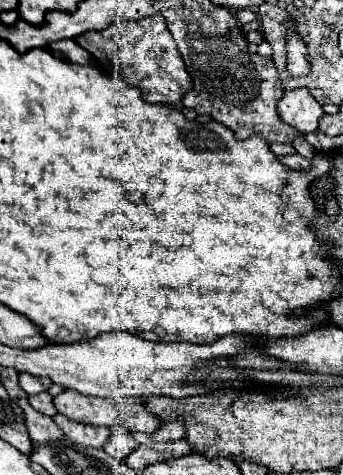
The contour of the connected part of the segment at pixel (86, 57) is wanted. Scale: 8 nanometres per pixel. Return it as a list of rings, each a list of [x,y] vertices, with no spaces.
[[[73,40],[53,42],[53,44],[51,44],[51,50],[63,52],[69,62],[75,62],[75,64],[79,64],[79,66],[91,64],[91,54],[87,54],[87,50],[83,50],[83,48],[81,48],[77,42],[73,42]]]

